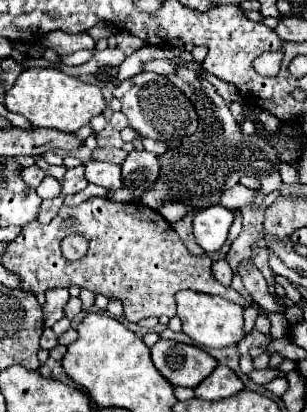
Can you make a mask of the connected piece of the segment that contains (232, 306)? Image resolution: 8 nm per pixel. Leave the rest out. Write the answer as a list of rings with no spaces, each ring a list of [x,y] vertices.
[[[178,291],[176,303],[178,303],[178,317],[182,319],[182,331],[196,345],[222,349],[222,347],[238,345],[246,337],[246,333],[244,333],[244,309],[236,303],[230,303],[222,297],[196,293],[196,291]]]

